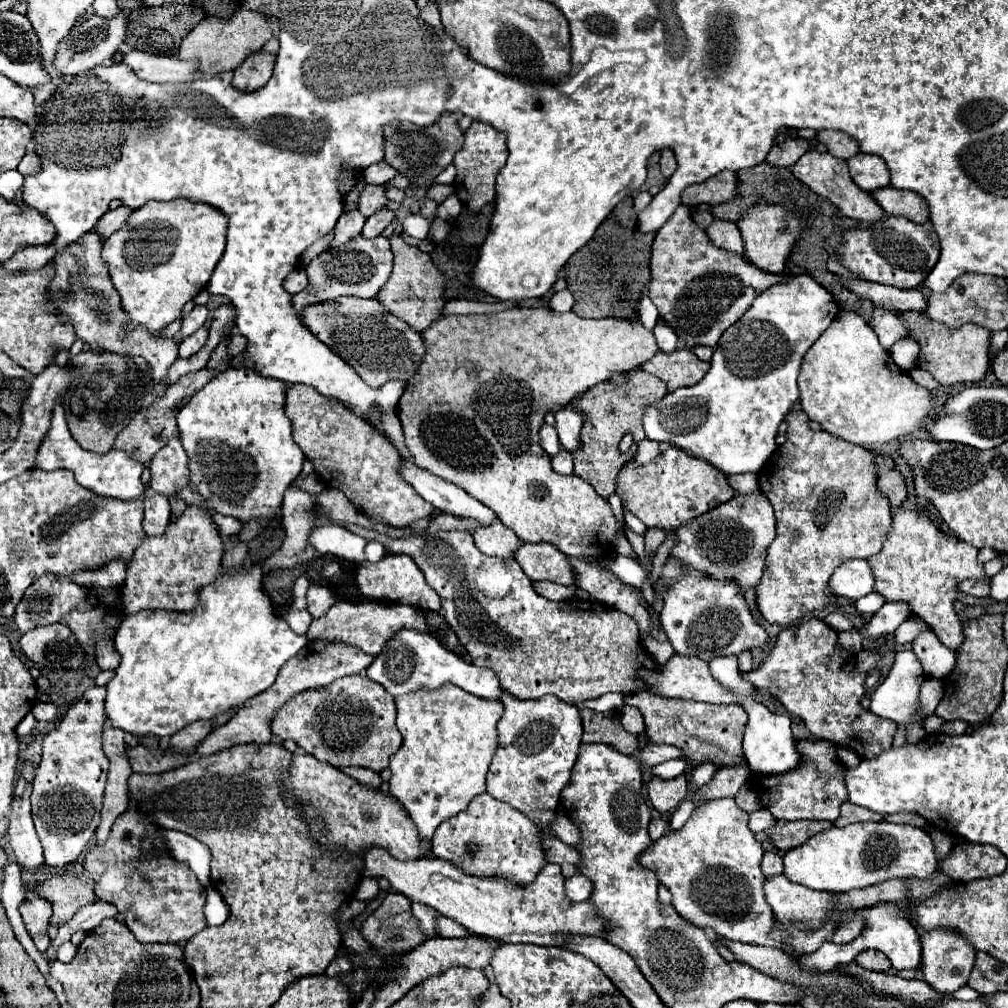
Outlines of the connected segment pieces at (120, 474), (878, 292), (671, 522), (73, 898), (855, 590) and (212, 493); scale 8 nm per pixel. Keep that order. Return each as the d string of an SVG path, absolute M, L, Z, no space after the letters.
M57 401L53 407L51 427L39 445L35 467L37 469L69 469L75 473L75 479L79 485L83 485L99 495L107 495L107 497L115 497L115 499L135 499L135 497L143 495L143 491L145 491L145 487L141 483L143 465L135 463L135 459L127 459L127 455L123 455L123 451L115 449L115 473L113 473L113 451L109 451L107 455L97 455L97 453L89 453L79 447L79 443L69 433L61 401Z
M845 279L845 283L855 295L867 297L875 305L881 303L895 311L923 311L925 313L927 309L927 301L923 293L917 289L899 289L891 285L879 285L879 283L857 281L857 279Z
M679 447L665 449L655 461L647 465L627 465L623 473L619 473L617 485L617 493L621 493L625 509L631 509L647 527L663 527L665 531L677 529L689 519L699 517L721 503L727 503L735 495L719 469Z
M75 873L51 875L45 883L39 883L37 895L45 897L53 905L53 925L69 921L83 905L94 903L95 882L89 877L77 877Z
M851 559L835 569L829 585L835 595L843 595L847 599L859 599L873 591L875 585L873 579L875 579L873 571L865 559Z
M229 369L199 389L179 411L177 423L183 447L189 455L191 483L195 491L199 491L221 515L231 515L235 519L243 519L245 523L249 519L257 519L265 529L273 519L281 517L283 493L299 477L305 461L303 451L293 441L291 421L287 419L283 407L285 383L261 377L249 369Z

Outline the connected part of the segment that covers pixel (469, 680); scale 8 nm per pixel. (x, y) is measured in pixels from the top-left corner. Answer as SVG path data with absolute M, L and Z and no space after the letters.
M399 631L399 635L387 643L383 653L379 653L377 659L367 667L367 677L381 683L393 697L407 695L417 689L439 689L445 683L461 687L463 691L483 699L499 699L501 695L499 679L491 673L491 669L465 663L453 651L445 649L435 637L417 631Z

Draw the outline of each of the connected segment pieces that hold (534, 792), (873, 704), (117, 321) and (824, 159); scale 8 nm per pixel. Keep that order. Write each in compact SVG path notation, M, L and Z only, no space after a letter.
M503 691L501 701L505 705L505 713L499 721L499 747L487 775L487 793L509 803L539 827L539 837L549 863L571 863L579 867L579 851L555 837L549 827L557 817L561 787L569 781L571 767L577 759L583 735L579 709L555 695L521 701Z
M899 651L895 657L895 665L889 671L889 675L879 683L879 687L873 691L870 697L869 710L879 717L891 719L895 723L901 723L903 727L909 727L911 723L921 717L919 711L919 689L923 683L923 667L913 651Z
M91 229L53 255L49 261L53 267L53 277L47 285L51 309L57 313L59 323L73 325L77 339L81 339L85 345L127 357L133 357L133 353L143 357L153 369L153 379L159 383L175 359L179 359L179 343L175 339L157 337L147 327L135 327L133 331L127 331L131 319L123 311L121 297L111 283L107 263L101 259L103 241L105 239Z
M815 149L807 151L793 167L791 167L793 175L805 183L813 193L829 199L831 203L837 205L837 209L845 215L845 217L851 217L851 219L857 219L857 221L867 221L867 223L879 223L881 219L885 219L885 211L875 203L875 199L859 189L853 179L849 177L849 171L847 171L847 161L843 159L837 159L833 157L831 153L819 153Z

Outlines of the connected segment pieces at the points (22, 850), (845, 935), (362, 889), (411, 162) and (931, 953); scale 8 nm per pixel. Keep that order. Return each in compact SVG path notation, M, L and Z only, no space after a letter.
M27 785L21 799L13 799L9 813L9 843L17 857L17 863L29 873L35 873L43 865L43 847L31 819L31 785Z
M857 911L857 915L855 915L855 919L853 921L849 921L849 923L843 923L835 933L833 933L833 943L849 943L849 941L853 941L857 935L859 935L859 931L863 929L863 917L861 917L861 913Z
M365 877L365 879L363 879L361 883L359 883L359 887L357 887L357 893L355 893L355 897L357 897L359 901L369 901L369 899L373 899L373 897L377 895L377 891L379 891L377 879Z
M443 115L435 125L425 129L385 129L385 161L399 173L411 177L415 187L427 187L435 177L453 161L453 155L465 145L465 135L455 119L455 115Z
M935 931L935 933L927 933L921 937L921 973L923 979L935 987L935 991L939 993L947 993L951 995L953 991L957 991L959 987L963 987L969 979L969 973L973 969L973 961L975 961L975 949L963 939L963 935L955 933L955 931Z

